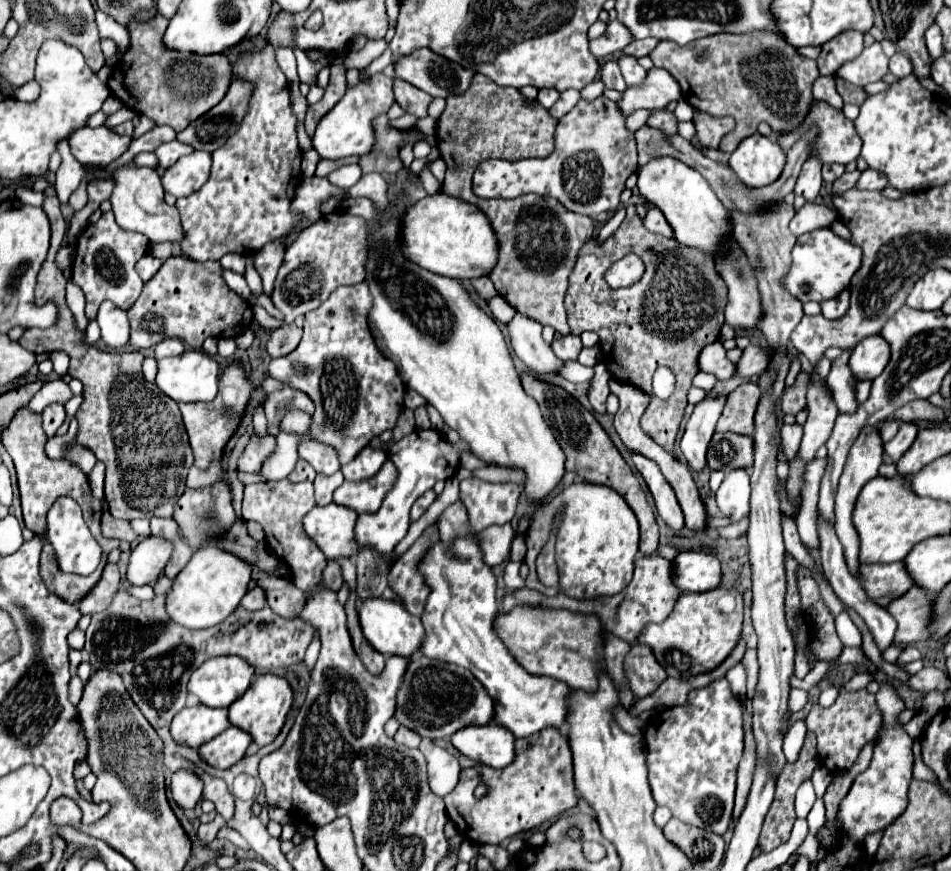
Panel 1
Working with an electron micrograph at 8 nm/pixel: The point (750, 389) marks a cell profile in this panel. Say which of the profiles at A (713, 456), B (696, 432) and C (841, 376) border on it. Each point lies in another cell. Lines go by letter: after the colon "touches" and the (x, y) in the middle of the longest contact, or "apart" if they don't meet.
A: touches (734, 432)
B: touches (720, 414)
C: apart

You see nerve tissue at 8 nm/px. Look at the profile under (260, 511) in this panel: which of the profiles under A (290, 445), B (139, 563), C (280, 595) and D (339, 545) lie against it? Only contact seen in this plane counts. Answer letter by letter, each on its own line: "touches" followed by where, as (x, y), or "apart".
A: touches (265, 481)
B: apart
C: touches (295, 585)
D: touches (309, 536)

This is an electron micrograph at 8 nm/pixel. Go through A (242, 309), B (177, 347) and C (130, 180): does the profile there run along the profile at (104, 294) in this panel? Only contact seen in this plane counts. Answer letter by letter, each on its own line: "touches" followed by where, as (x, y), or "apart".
A: touches (137, 298)
B: apart
C: touches (129, 230)

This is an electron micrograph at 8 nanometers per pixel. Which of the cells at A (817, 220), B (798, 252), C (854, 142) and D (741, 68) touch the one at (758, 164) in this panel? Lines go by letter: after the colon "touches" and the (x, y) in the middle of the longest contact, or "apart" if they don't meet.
A: apart
B: apart
C: touches (778, 145)
D: touches (742, 140)

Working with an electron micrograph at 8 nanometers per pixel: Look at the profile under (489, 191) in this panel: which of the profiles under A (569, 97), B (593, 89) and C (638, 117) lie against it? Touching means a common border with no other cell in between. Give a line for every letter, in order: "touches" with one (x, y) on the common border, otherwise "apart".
A: touches (570, 110)
B: touches (592, 100)
C: touches (627, 127)

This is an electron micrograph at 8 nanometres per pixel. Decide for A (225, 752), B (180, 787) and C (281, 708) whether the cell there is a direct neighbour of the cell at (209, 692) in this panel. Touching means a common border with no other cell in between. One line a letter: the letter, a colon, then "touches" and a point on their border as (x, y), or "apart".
A: apart
B: apart
C: touches (243, 693)

